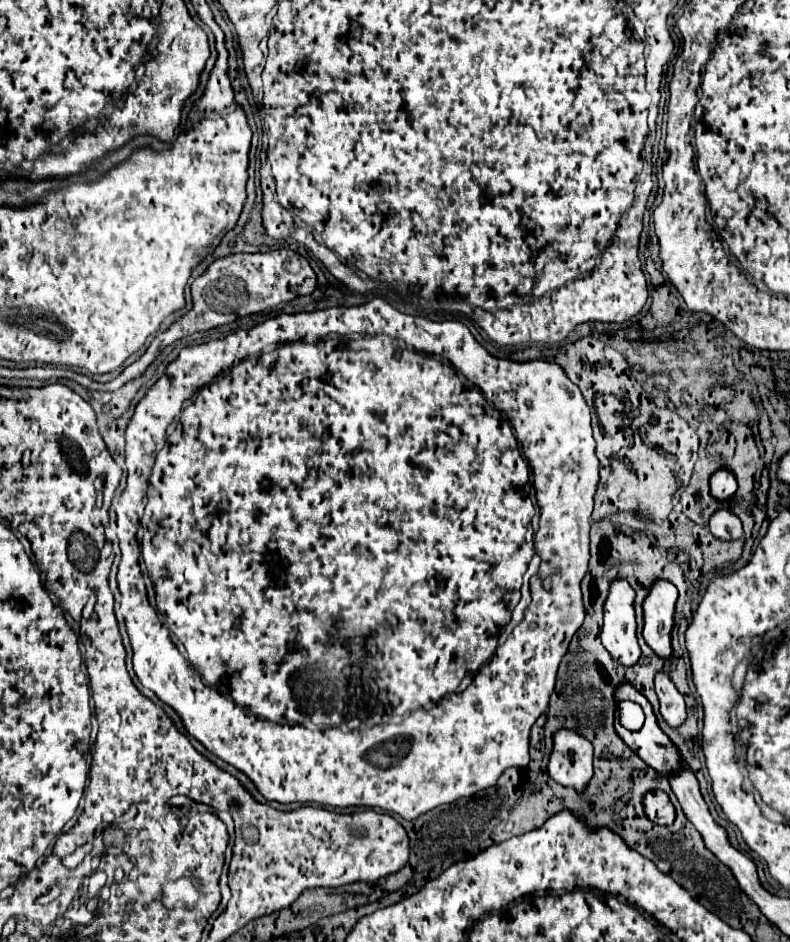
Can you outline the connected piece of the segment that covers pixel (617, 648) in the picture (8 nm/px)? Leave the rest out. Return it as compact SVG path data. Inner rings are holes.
M624 579L610 585L610 595L604 603L602 645L614 661L624 667L632 667L640 659L640 647L636 641L634 589Z

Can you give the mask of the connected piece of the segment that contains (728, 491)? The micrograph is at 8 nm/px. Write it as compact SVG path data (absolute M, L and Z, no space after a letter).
M716 471L710 479L710 493L718 501L730 501L736 493L736 479L730 471Z

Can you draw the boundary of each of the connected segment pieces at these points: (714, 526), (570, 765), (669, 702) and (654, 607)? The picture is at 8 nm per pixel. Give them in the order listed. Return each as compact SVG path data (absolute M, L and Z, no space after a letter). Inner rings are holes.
M720 509L710 517L710 531L714 537L720 537L720 541L736 541L742 539L742 523L740 519L730 513L728 509Z
M570 729L554 735L554 749L548 763L550 777L560 785L570 785L584 793L592 779L592 745L588 739Z
M664 671L656 675L656 693L660 699L660 713L664 721L672 729L678 729L686 721L686 703L684 697L678 693L676 685L670 681L670 677Z
M656 581L644 599L644 639L648 647L660 657L672 657L672 629L678 589L668 581Z

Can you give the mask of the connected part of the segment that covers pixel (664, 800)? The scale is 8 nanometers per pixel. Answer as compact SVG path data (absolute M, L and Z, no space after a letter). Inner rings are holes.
M650 791L644 797L644 811L650 821L656 825L672 825L674 823L674 805L670 803L664 791Z

